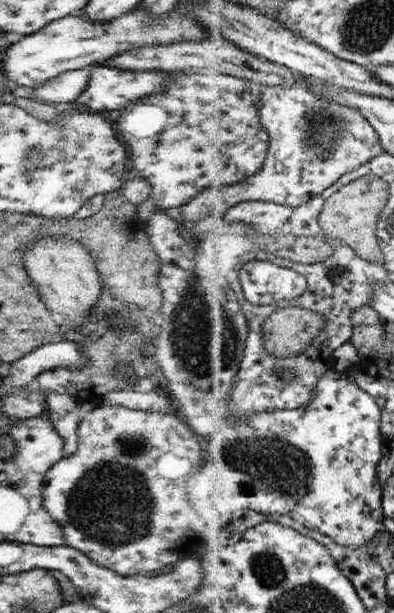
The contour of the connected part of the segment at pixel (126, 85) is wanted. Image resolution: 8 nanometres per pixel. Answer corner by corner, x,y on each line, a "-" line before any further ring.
94,65
90,67
86,88
74,100
76,103
86,105
88,109
94,109
94,111
101,114
111,109
124,109
128,101
134,101
145,95
156,94
156,90
160,90
162,86
166,86
168,74
169,72
156,70
134,71
114,66

